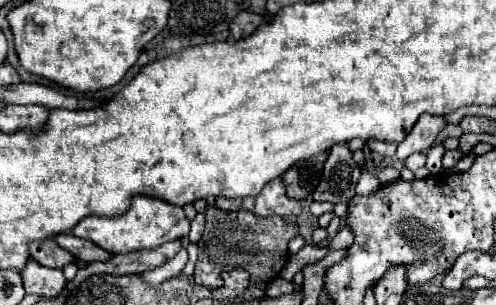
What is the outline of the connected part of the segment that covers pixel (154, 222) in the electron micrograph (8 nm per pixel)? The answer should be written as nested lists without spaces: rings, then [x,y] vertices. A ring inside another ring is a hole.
[[[134,196],[130,208],[122,216],[102,218],[102,216],[86,216],[74,228],[72,234],[84,240],[94,242],[112,254],[126,254],[134,250],[150,250],[164,242],[172,242],[188,236],[190,220],[184,216],[184,210],[176,204],[168,204],[164,200],[156,200],[150,196]]]

